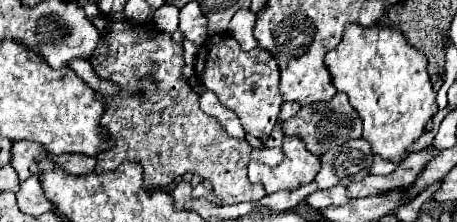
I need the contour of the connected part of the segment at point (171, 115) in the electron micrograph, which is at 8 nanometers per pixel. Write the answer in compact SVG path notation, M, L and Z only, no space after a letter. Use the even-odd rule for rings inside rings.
M97 16L93 18L93 26L99 32L99 44L97 50L93 52L91 66L101 80L111 80L119 88L123 88L127 94L125 96L109 96L109 94L97 94L97 100L103 104L105 112L101 116L101 128L109 134L111 142L109 148L97 156L97 166L95 172L107 172L117 168L121 162L141 162L145 170L145 184L147 186L159 186L165 188L173 184L177 176L183 176L187 172L199 174L205 180L213 182L213 192L229 204L239 204L239 202L259 202L267 192L263 184L251 184L247 178L247 164L251 160L261 160L268 165L278 166L283 160L281 148L251 148L247 140L233 138L225 132L225 128L213 118L207 116L199 108L199 94L191 90L189 82L183 78L183 44L173 42L171 34L161 32L153 22L113 22L111 18Z

